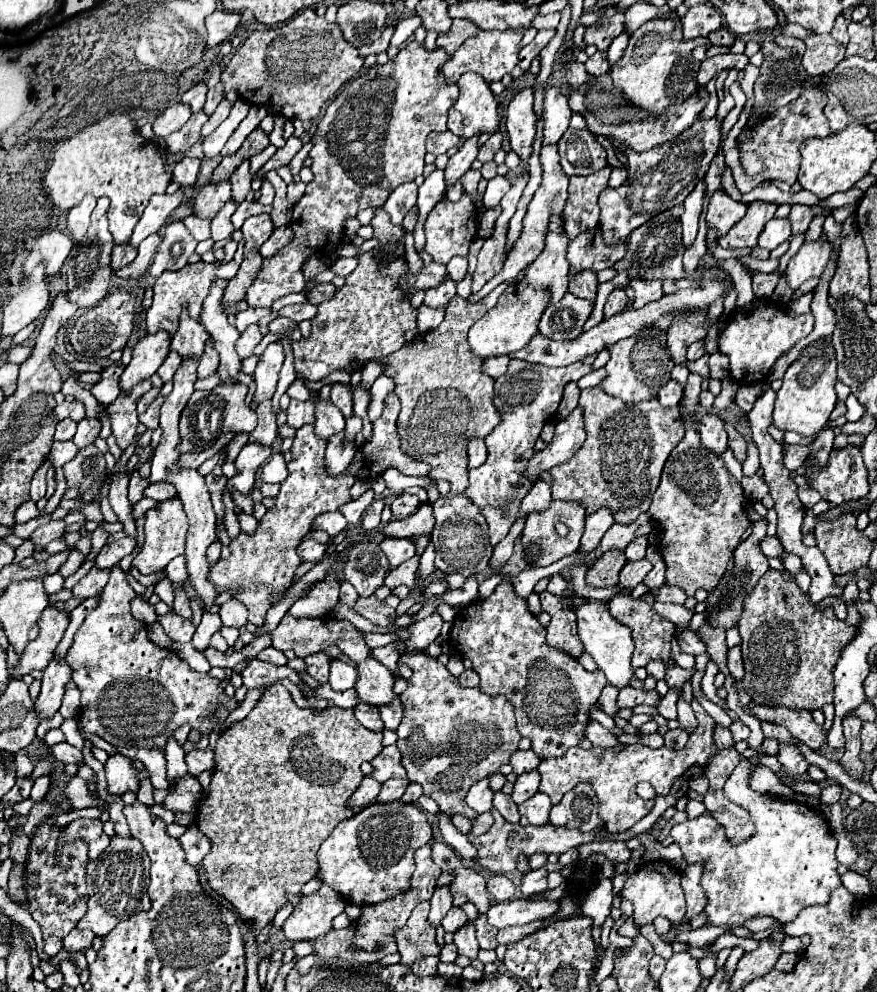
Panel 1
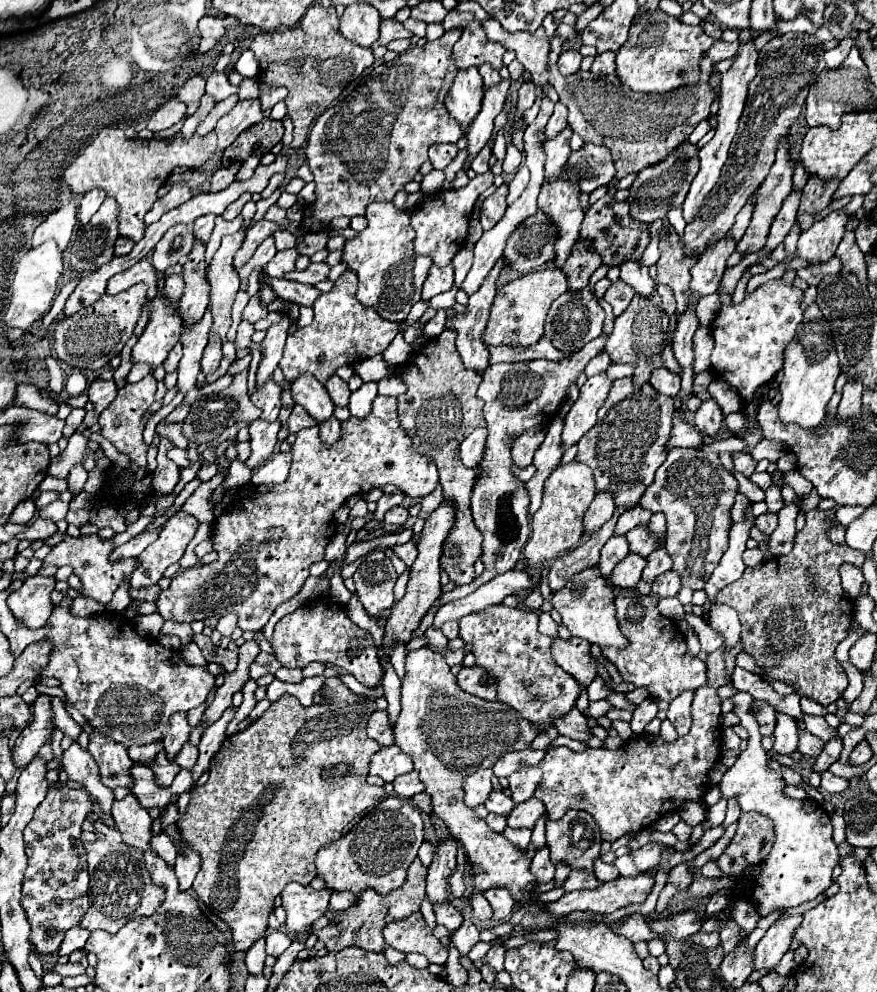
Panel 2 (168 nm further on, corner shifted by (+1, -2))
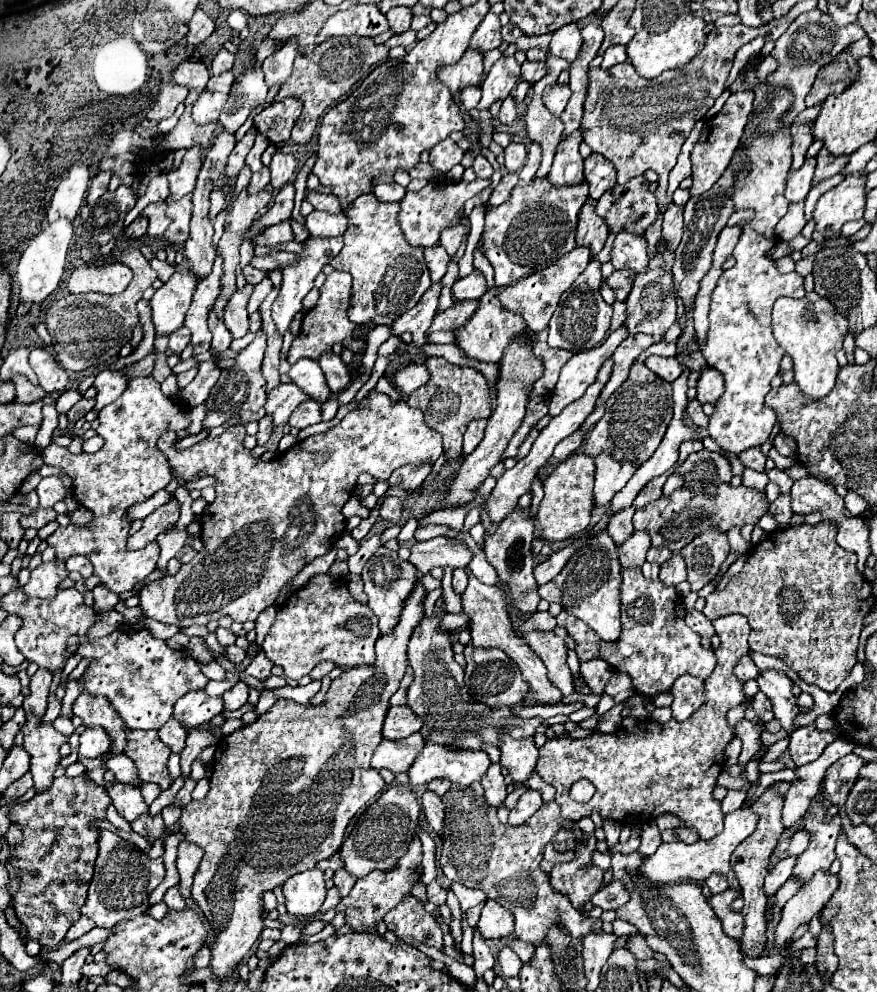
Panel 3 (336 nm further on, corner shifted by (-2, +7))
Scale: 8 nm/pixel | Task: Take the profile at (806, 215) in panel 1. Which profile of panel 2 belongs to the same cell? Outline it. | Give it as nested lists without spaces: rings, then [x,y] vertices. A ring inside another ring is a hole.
[[[810,177],[806,187],[802,189],[798,213],[820,215],[822,209],[826,209],[830,205],[832,193],[836,191],[836,187],[838,187],[838,181],[832,181],[832,185],[820,185],[820,181],[816,181],[816,177]]]

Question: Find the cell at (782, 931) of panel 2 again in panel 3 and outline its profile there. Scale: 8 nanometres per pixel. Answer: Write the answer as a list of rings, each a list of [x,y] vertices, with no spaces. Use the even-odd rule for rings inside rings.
[[[827,870],[815,872],[813,878],[807,884],[803,884],[801,890],[783,906],[783,920],[775,930],[775,940],[779,940],[779,944],[785,944],[801,924],[809,922],[817,912],[825,908],[837,886],[837,874],[831,874]]]

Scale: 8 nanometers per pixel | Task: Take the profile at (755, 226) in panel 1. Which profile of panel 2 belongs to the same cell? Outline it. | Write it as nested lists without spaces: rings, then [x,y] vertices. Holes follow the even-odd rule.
[[[782,141],[782,145],[776,151],[776,161],[768,177],[756,191],[756,205],[754,205],[750,225],[736,247],[740,255],[752,253],[764,247],[772,217],[780,211],[782,201],[790,193],[792,193],[792,167],[788,163],[788,141]]]

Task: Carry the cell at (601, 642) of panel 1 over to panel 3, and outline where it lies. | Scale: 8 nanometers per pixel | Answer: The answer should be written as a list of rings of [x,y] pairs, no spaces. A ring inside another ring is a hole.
[[[603,530],[593,540],[583,544],[563,566],[563,570],[547,584],[539,586],[539,596],[547,602],[559,602],[565,612],[583,620],[604,641],[619,638],[622,626],[619,622],[619,590],[621,590],[621,566],[617,558],[617,544]]]

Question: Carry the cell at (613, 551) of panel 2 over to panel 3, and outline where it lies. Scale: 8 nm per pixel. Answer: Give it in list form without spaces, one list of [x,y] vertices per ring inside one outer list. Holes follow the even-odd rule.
[[[629,506],[629,508],[623,508],[619,512],[615,512],[611,518],[609,518],[609,524],[607,524],[607,534],[619,544],[623,544],[623,540],[627,540],[627,536],[631,536],[633,532],[633,524],[631,524],[631,518],[635,514],[635,506]]]

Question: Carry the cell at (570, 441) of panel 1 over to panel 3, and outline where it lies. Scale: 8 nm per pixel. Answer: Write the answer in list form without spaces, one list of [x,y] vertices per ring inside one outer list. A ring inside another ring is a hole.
[[[637,332],[635,336],[629,336],[627,340],[623,340],[623,344],[619,344],[619,348],[615,350],[615,354],[611,356],[615,360],[615,368],[613,368],[611,378],[609,378],[609,384],[603,388],[603,396],[599,396],[599,404],[603,404],[627,380],[629,368],[635,362],[635,358],[643,350],[647,350],[653,342],[655,342],[653,336],[643,334],[643,332]]]

